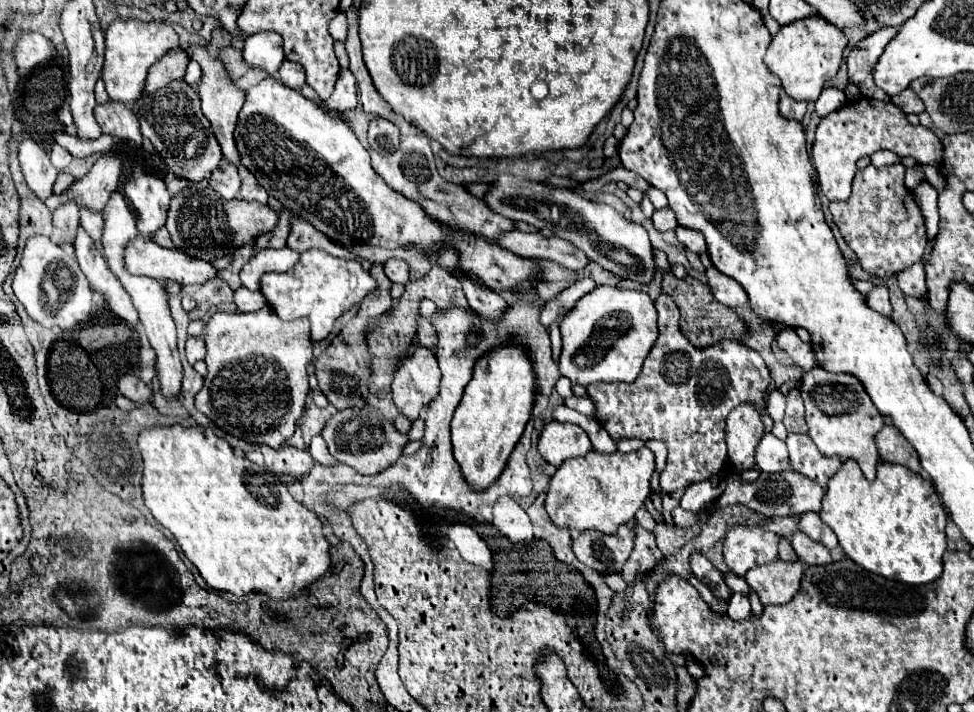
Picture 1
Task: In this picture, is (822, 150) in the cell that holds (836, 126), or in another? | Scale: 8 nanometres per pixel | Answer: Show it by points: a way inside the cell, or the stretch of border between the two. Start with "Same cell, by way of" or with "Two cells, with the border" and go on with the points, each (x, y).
Same cell, by way of (833, 139)

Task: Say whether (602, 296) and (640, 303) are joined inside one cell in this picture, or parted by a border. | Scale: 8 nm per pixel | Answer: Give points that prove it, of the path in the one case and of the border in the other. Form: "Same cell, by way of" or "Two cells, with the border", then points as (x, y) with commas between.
Same cell, by way of (620, 304)

